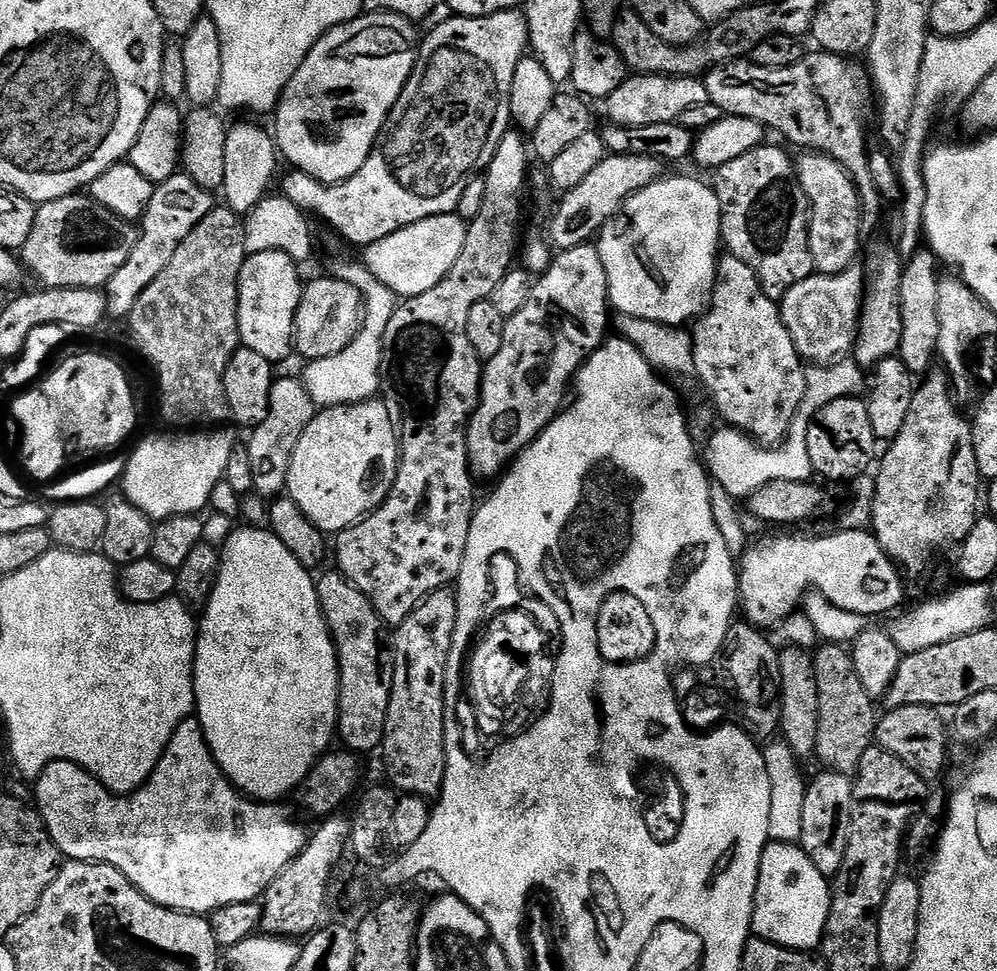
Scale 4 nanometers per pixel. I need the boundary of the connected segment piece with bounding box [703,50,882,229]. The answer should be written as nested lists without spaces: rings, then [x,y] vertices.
[[[816,50],[805,55],[794,66],[786,66],[782,70],[770,70],[757,64],[751,59],[731,60],[728,64],[719,64],[703,77],[708,91],[708,99],[718,105],[729,116],[754,118],[754,122],[764,125],[765,129],[781,132],[786,139],[808,152],[819,152],[821,156],[829,156],[838,161],[852,175],[856,189],[860,195],[862,209],[862,224],[865,229],[872,228],[880,220],[882,201],[874,186],[874,178],[870,178],[868,158],[868,115],[873,115],[874,89],[872,78],[863,63],[852,58],[833,56],[831,52]]]

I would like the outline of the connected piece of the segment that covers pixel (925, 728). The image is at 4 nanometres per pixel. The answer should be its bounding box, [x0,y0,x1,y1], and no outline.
[875,706,950,782]

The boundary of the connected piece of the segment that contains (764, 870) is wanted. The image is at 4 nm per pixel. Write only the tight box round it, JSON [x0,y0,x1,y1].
[752,842,832,952]

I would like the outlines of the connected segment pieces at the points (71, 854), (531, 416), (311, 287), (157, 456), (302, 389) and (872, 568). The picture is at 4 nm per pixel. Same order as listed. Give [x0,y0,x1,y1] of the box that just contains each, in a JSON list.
[[34,718,306,914],[466,243,610,477],[294,274,364,362],[122,430,238,522],[246,379,318,498],[738,530,904,630]]

